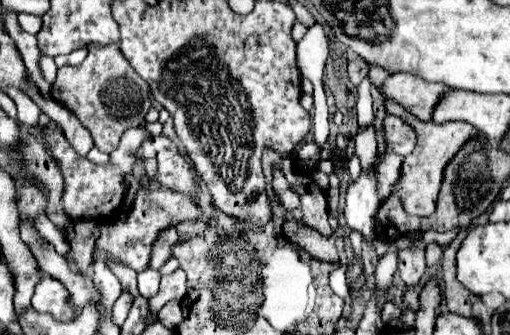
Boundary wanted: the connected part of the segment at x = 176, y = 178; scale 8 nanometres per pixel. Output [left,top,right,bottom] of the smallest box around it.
[136,135,196,193]

